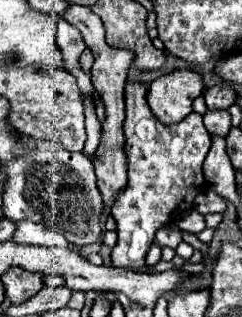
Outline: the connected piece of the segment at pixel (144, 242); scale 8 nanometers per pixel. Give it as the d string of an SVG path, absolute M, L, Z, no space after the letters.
M125 86L125 156L127 156L127 188L117 198L111 214L117 222L117 246L111 252L111 268L127 268L139 272L145 266L145 254L153 244L153 236L159 228L171 224L179 212L193 208L195 198L205 192L203 160L211 148L211 134L203 126L203 118L191 112L185 120L173 126L157 122L157 136L149 142L135 134L135 124L141 118L153 118L147 106L147 86Z

